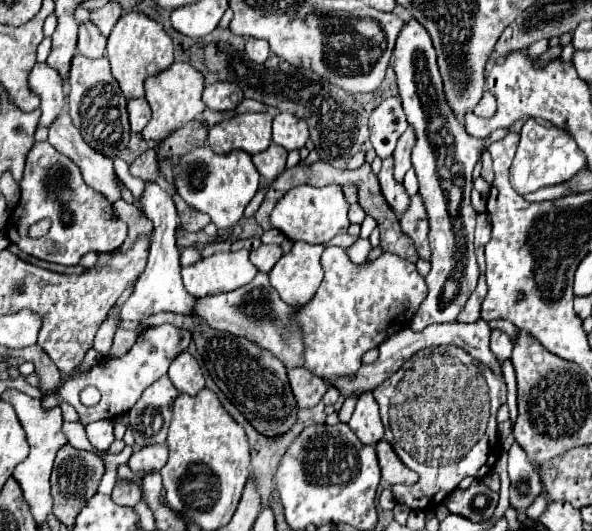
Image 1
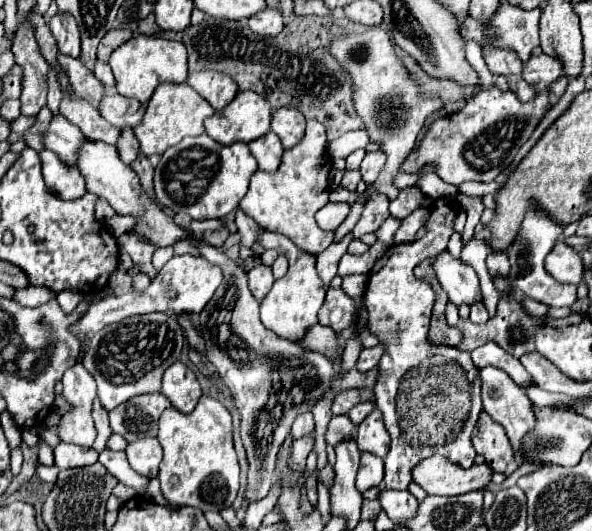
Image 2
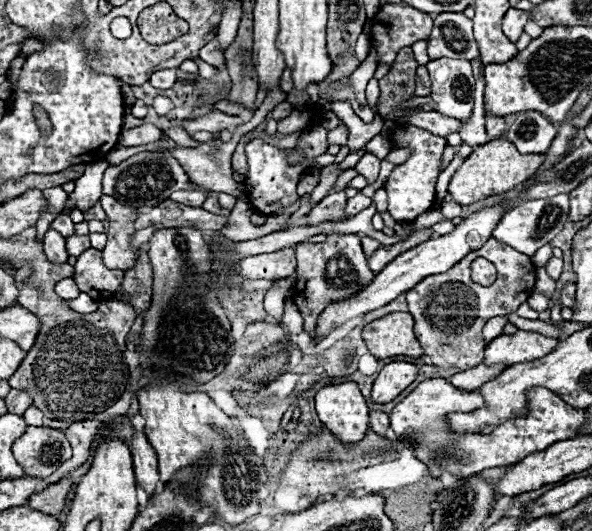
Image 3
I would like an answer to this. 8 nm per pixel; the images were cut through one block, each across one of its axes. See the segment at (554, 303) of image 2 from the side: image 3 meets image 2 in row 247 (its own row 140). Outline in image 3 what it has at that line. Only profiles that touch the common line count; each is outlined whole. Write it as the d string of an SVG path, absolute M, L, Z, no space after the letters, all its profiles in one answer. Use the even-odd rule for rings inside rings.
M522 112L514 118L508 130L508 140L516 144L522 154L542 154L550 148L556 126L540 112Z

